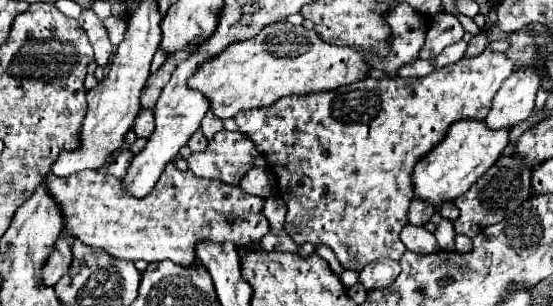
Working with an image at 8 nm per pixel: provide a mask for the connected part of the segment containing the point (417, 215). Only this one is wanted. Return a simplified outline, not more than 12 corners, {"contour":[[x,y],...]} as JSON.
{"contour":[[412,200],[408,222],[424,226],[434,208],[428,200]]}

